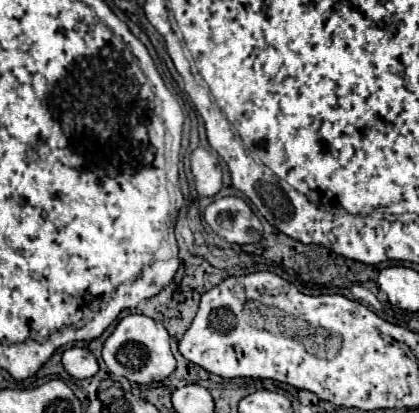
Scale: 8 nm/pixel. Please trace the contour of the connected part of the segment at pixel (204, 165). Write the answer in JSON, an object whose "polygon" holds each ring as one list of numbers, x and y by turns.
{"polygon":[[197,148,191,154,191,172,195,176,195,188,199,196,215,196,223,184,223,172,219,160,205,148]]}

